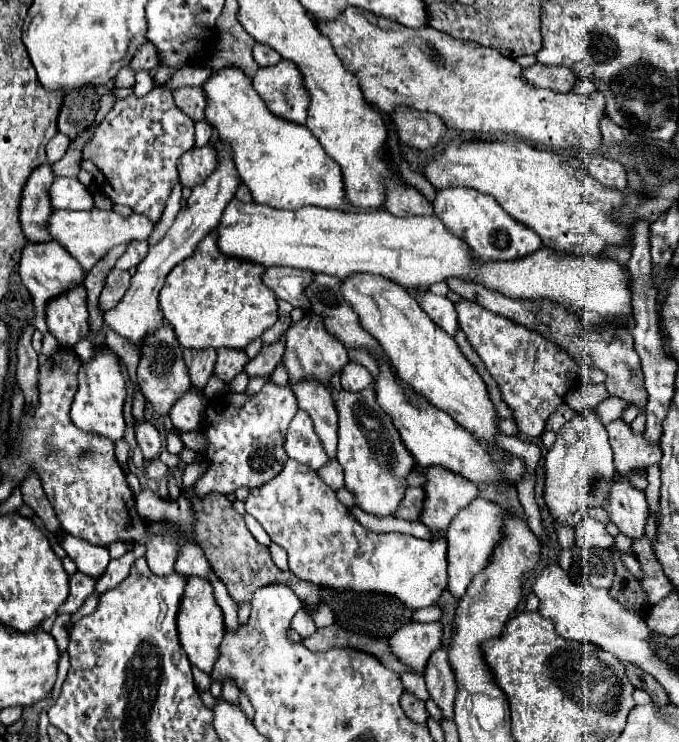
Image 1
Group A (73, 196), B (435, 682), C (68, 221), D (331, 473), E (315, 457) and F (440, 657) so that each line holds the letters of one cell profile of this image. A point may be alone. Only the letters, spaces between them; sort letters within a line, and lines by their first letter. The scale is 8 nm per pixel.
A
B F
C
D
E

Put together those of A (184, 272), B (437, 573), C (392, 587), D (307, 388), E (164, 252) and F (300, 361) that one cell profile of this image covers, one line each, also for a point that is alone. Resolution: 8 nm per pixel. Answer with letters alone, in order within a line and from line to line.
A
B C
D
E
F

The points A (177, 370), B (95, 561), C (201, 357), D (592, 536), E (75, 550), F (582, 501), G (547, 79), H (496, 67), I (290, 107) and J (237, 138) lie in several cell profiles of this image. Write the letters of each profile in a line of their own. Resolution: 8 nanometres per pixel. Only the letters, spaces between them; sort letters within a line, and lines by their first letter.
A
B E
C
D
F
G
H
I
J

